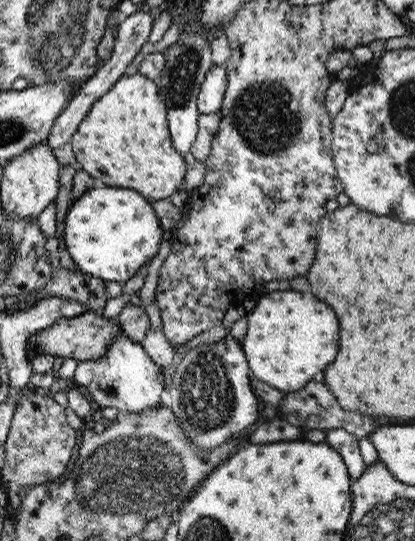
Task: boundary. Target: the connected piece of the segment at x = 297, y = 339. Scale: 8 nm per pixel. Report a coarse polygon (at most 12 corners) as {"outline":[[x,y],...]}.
{"outline":[[292,288],[248,313],[250,372],[283,393],[334,362],[332,308]]}

